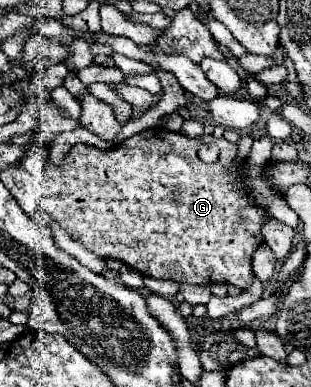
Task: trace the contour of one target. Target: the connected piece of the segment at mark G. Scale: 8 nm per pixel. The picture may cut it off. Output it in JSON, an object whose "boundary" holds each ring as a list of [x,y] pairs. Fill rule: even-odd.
{"boundary":[[[160,126],[144,130],[110,150],[76,144],[64,156],[62,168],[46,164],[50,194],[42,198],[40,206],[88,250],[100,258],[118,258],[144,276],[202,286],[224,282],[248,290],[252,284],[250,260],[254,250],[264,242],[262,226],[272,216],[266,206],[250,198],[250,186],[244,182],[248,178],[246,160],[238,154],[238,146],[214,136],[202,136],[202,140],[218,144],[220,156],[214,164],[204,164],[198,158],[200,138],[188,138]]]}

